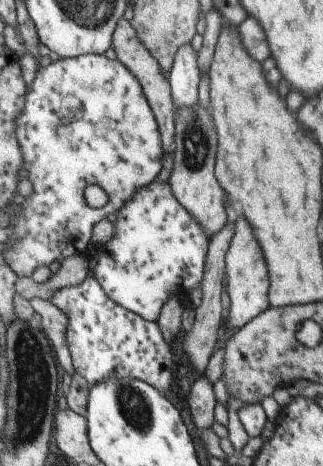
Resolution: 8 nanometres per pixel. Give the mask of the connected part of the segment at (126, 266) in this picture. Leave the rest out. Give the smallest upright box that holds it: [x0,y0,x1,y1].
[89,182,210,323]

